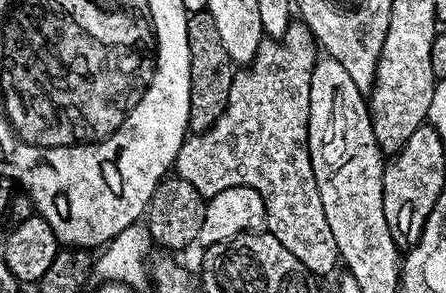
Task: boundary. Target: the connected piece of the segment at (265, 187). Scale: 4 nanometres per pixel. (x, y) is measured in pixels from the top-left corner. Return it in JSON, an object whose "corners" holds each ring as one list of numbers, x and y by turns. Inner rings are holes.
{"corners":[[300,19,290,23,281,39,265,38,253,61,235,72,224,113,208,130,187,136,177,151,173,168,177,178,188,181,205,200,226,188,256,189,264,201,267,232,276,237,311,275,323,277,339,266,340,256,312,173,311,151,308,149,312,69,317,60,317,40,310,27]]}

